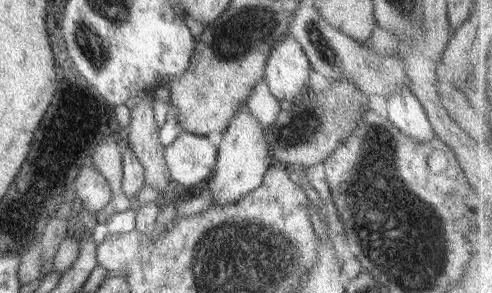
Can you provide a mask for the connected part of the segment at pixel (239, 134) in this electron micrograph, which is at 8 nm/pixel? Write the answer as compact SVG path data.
M244 102L243 108L236 114L223 132L223 139L217 153L217 163L213 175L207 180L205 191L211 191L212 206L229 206L257 189L262 183L265 173L276 163L267 146L263 125L250 113Z

